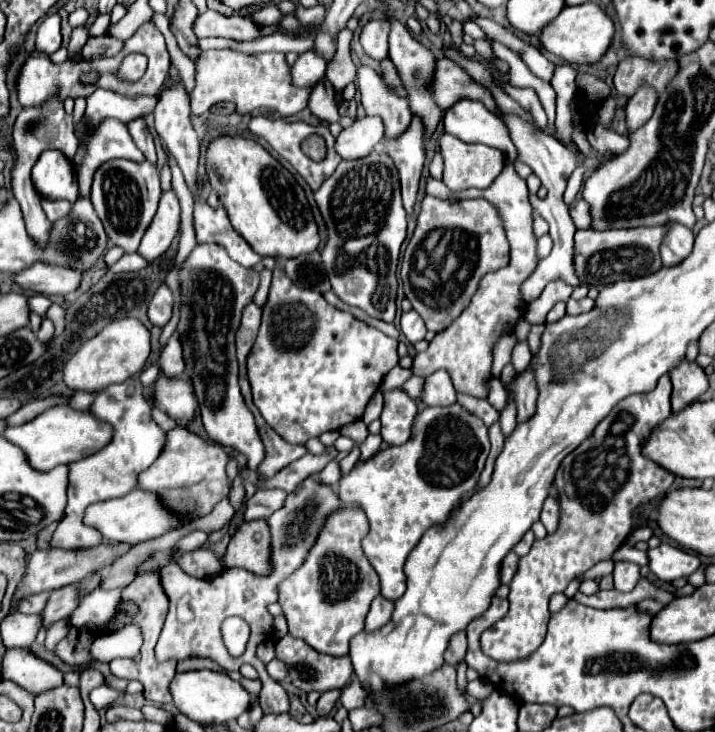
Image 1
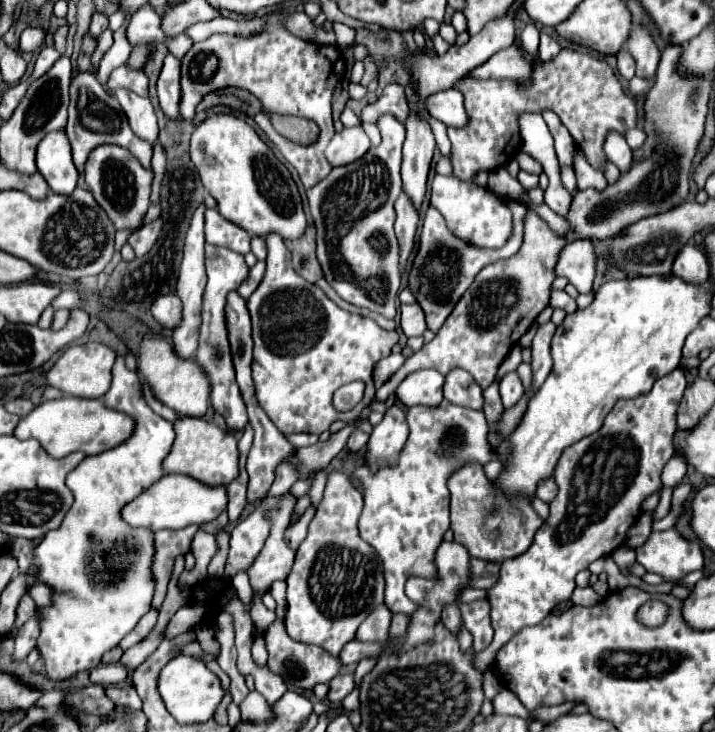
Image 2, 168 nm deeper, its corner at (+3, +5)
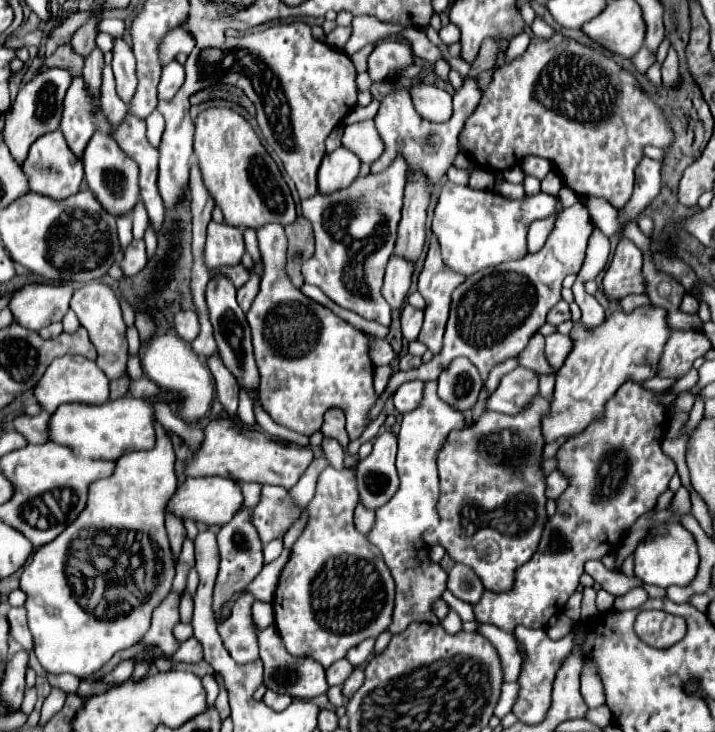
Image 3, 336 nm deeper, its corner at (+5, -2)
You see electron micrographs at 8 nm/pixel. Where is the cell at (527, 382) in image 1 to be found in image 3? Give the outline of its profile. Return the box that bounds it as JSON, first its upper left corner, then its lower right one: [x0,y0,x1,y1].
[544,332,572,370]

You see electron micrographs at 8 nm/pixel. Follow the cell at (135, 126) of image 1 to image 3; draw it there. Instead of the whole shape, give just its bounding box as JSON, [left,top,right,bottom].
[112,40,136,106]

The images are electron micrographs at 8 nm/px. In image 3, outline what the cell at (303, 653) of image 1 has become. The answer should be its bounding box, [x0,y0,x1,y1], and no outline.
[258,624,330,698]

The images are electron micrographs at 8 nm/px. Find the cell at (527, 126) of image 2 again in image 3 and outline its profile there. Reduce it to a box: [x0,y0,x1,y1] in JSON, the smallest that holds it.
[432,182,558,276]

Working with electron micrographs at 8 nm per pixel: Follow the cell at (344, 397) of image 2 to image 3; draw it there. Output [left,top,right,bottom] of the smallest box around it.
[322,407,348,446]

